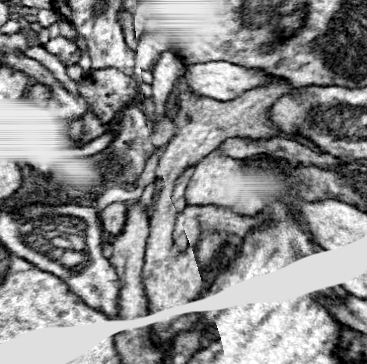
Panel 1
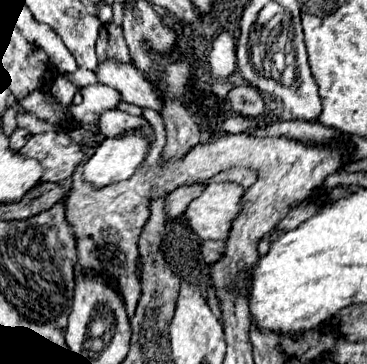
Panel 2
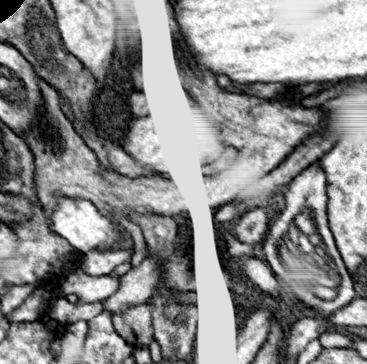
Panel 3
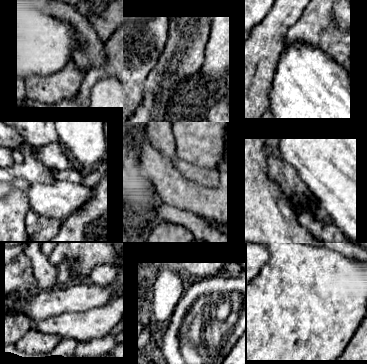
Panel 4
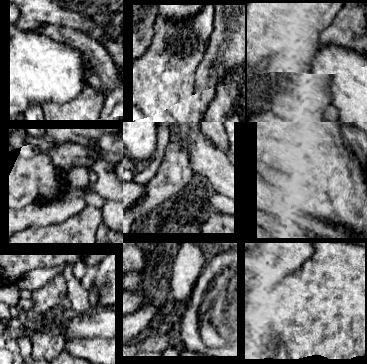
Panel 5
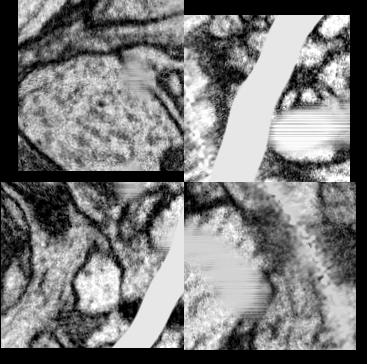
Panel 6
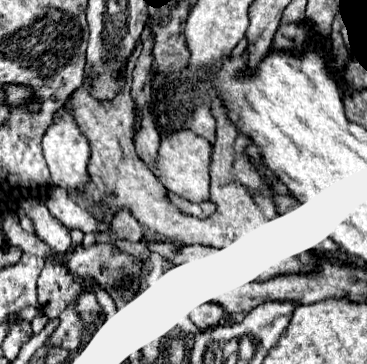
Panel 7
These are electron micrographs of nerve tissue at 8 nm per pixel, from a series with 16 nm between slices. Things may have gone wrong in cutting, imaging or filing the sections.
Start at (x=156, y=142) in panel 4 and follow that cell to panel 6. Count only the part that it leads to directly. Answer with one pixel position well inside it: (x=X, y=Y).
(x=12, y=285)

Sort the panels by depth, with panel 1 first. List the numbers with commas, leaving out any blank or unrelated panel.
1, 7, 6, 3, 2, 5, 4

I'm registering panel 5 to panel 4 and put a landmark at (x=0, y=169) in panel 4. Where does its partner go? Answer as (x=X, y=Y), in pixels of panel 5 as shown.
(x=76, y=187)

